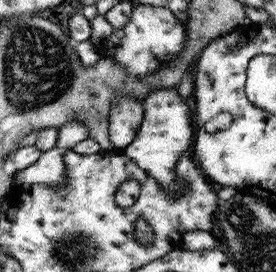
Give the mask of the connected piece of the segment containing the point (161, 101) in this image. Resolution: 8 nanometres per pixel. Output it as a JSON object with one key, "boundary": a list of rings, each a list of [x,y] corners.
{"boundary":[[[176,87],[160,88],[148,93],[141,106],[144,108],[144,117],[132,143],[129,143],[125,152],[131,160],[137,162],[142,169],[160,182],[161,187],[167,193],[179,193],[185,191],[186,184],[177,180],[177,161],[181,155],[186,153],[188,147],[192,147],[192,137],[194,137],[194,127],[192,127],[192,115],[190,107],[182,103]]]}

